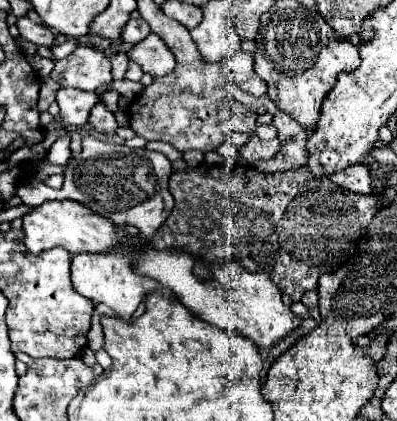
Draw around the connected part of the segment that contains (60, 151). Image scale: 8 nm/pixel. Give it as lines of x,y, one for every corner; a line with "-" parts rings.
68,134
60,136
60,138
50,146
50,150
46,152
46,160
48,160
50,164
62,164
62,166
70,160
70,136
68,136

